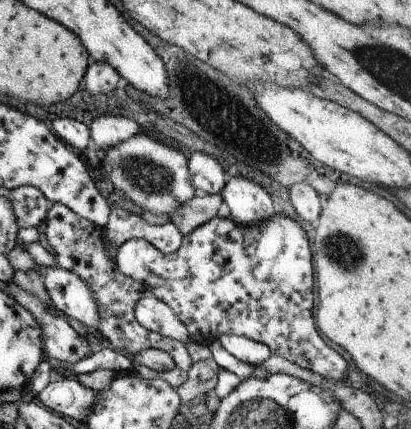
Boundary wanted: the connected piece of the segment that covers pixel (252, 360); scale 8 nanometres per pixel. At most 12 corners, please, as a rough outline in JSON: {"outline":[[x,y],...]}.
{"outline":[[241,335],[218,342],[231,356],[254,367],[271,351],[263,343]]}

